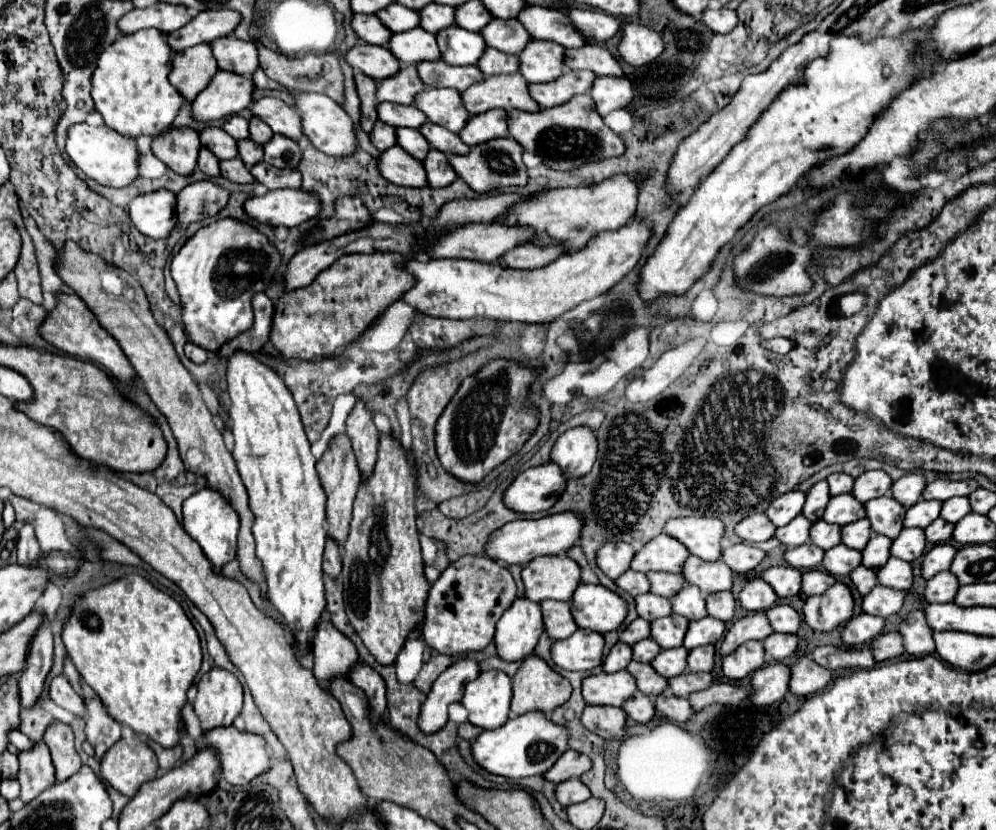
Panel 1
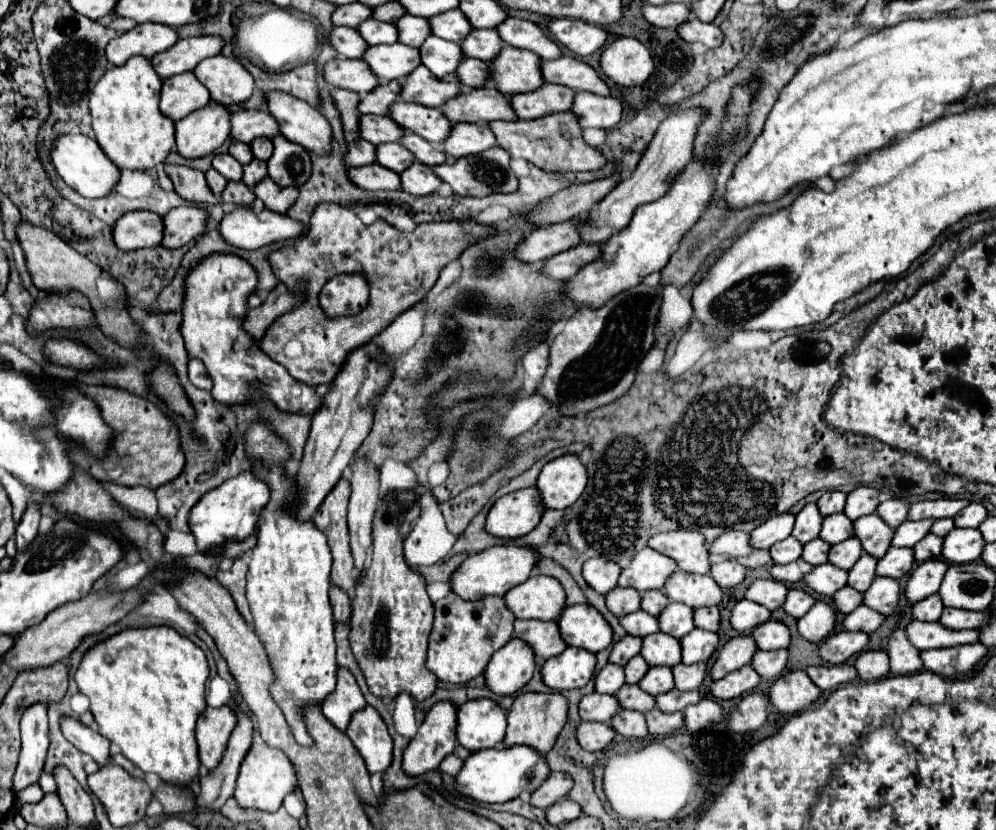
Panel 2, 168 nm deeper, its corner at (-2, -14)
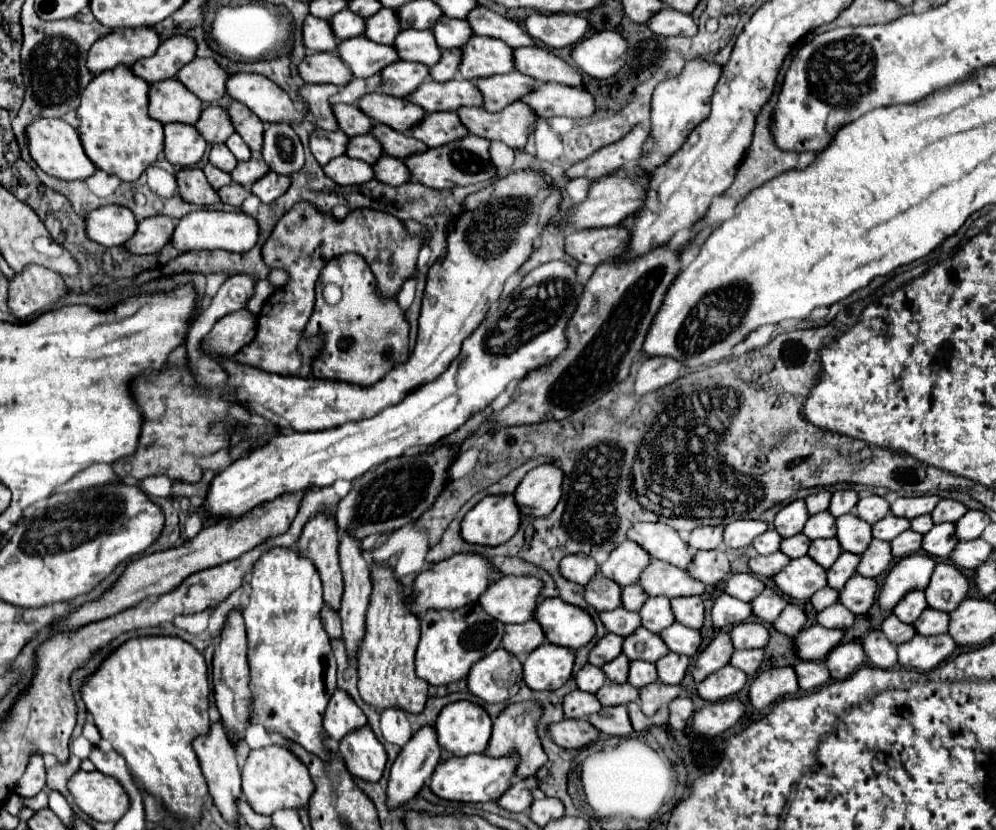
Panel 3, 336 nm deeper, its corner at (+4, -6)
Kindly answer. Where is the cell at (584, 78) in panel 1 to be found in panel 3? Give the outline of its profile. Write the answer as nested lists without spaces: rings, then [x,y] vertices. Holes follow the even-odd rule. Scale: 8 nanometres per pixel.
[[[510,72],[502,76],[490,76],[486,80],[476,80],[476,86],[484,96],[484,108],[488,112],[500,112],[508,104],[534,92],[540,82],[522,72]]]

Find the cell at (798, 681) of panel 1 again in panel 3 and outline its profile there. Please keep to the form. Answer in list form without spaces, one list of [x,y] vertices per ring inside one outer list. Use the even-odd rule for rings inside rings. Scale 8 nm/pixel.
[[[792,666],[786,668],[768,668],[758,674],[758,678],[750,684],[750,702],[754,708],[762,710],[784,698],[788,694],[796,694],[800,690],[798,678]]]

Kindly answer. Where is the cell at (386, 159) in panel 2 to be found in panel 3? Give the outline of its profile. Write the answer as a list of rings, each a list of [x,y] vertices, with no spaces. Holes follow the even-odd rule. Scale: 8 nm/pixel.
[[[366,134],[366,136],[354,136],[354,138],[350,138],[346,154],[350,158],[358,158],[358,160],[364,160],[368,164],[376,164],[376,160],[384,152],[382,152],[382,146],[378,144],[378,140],[374,136]]]

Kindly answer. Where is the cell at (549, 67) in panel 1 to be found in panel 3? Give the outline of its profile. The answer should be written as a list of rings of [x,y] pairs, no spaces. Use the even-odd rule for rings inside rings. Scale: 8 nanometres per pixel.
[[[474,36],[462,48],[460,74],[466,80],[490,78],[494,74],[508,74],[514,70],[514,50],[502,40]]]

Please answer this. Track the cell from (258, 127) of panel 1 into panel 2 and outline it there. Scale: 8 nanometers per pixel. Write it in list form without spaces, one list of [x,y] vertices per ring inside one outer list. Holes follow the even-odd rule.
[[[256,138],[250,142],[250,148],[258,160],[268,160],[272,156],[272,140],[270,138]]]

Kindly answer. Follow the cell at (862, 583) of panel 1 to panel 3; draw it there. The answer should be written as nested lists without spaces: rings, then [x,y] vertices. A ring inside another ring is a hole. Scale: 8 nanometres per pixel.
[[[830,586],[818,590],[818,592],[812,596],[812,604],[814,604],[814,610],[816,610],[816,612],[832,606],[832,604],[838,602],[838,600],[840,600],[840,590],[834,590],[834,588],[830,588]]]

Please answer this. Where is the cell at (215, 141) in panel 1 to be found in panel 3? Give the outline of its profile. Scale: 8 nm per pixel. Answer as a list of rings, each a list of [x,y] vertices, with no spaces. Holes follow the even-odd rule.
[[[214,144],[210,150],[210,164],[224,172],[232,172],[238,164],[238,160],[232,156],[232,152],[224,144]]]

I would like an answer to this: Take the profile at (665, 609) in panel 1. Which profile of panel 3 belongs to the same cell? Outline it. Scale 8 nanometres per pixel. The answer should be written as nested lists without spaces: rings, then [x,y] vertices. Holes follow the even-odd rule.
[[[620,606],[612,612],[600,612],[600,618],[602,618],[608,632],[614,632],[614,634],[620,634],[620,636],[630,636],[636,628],[642,626],[640,614],[630,612],[624,606]]]

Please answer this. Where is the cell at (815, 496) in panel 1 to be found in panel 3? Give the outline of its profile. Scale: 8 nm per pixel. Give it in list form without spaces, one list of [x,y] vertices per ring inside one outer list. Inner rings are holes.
[[[794,500],[776,514],[774,528],[778,530],[778,534],[782,538],[790,538],[790,536],[796,536],[796,534],[802,532],[808,518],[810,518],[810,514],[808,514],[806,502],[804,500]]]

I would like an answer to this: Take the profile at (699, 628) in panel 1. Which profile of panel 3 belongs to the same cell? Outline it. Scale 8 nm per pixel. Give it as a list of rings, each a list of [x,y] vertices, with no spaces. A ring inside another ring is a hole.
[[[674,622],[670,628],[666,628],[666,632],[662,632],[660,636],[672,652],[686,654],[686,656],[694,656],[702,644],[700,630],[688,628],[688,626],[678,624],[678,622]]]

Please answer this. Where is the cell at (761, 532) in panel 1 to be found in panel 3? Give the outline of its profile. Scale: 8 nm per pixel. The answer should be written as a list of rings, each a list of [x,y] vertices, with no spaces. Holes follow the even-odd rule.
[[[700,526],[692,532],[688,546],[692,548],[692,552],[698,550],[716,550],[722,548],[724,542],[724,526]]]

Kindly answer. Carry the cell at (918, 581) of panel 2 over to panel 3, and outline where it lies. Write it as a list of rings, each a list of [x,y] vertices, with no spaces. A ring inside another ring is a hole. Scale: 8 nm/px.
[[[910,554],[902,558],[886,576],[884,586],[878,594],[882,608],[894,608],[908,592],[924,590],[934,572],[934,558],[928,554]]]

